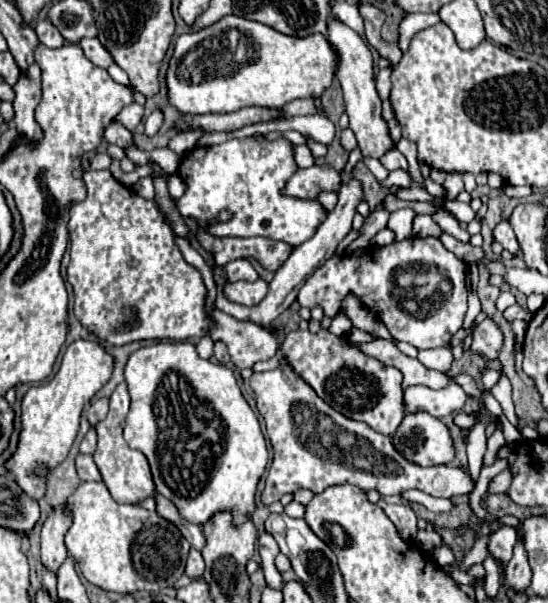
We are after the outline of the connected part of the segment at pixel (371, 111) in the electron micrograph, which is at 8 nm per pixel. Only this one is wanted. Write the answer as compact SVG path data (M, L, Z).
M332 20L328 24L328 32L326 32L330 44L336 48L338 56L340 56L340 66L336 72L336 78L342 84L342 92L344 92L344 102L346 102L346 114L350 118L350 128L356 134L358 146L362 150L364 156L372 156L372 158L382 158L390 148L394 148L394 142L390 138L388 132L388 124L382 118L382 102L380 96L376 92L376 82L374 82L374 60L372 60L372 52L366 44L364 38L360 38L354 30L350 30L346 24Z

